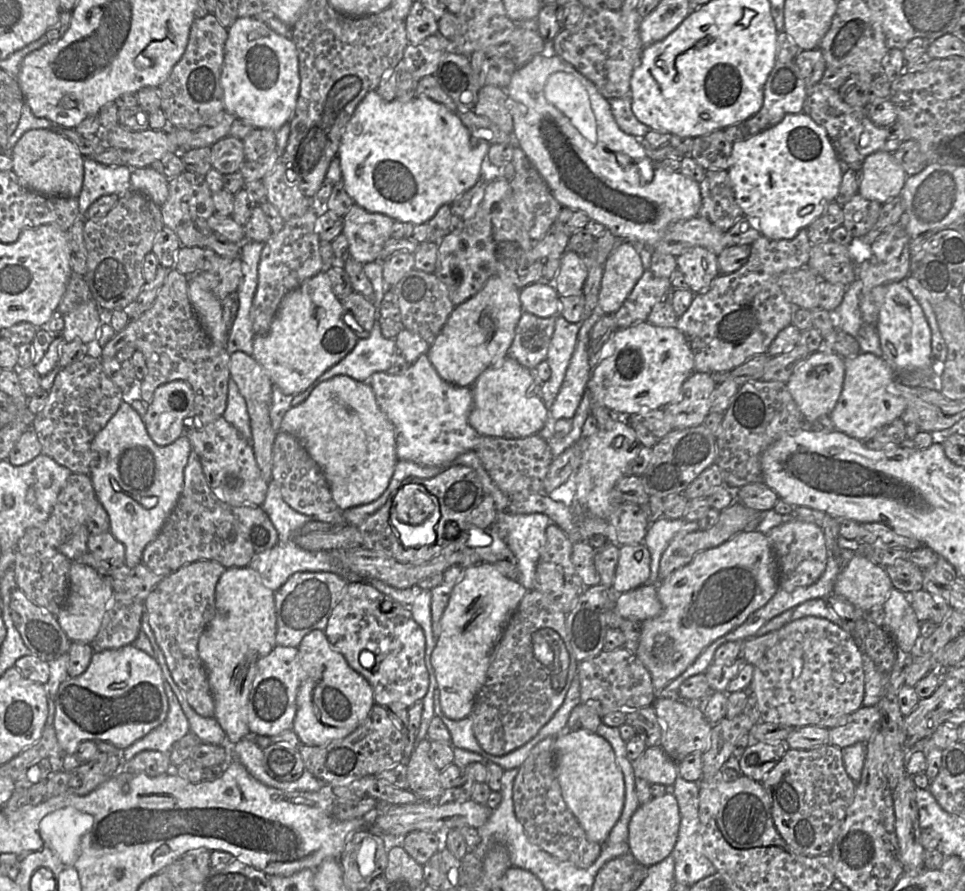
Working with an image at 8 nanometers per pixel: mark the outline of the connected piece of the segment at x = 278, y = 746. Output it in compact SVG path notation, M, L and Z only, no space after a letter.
M285 742L272 744L263 750L263 766L270 777L281 782L298 780L304 770L304 761L298 748Z

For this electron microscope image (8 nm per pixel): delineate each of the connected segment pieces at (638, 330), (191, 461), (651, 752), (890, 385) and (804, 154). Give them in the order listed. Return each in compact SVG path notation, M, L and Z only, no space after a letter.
M646 320L618 329L602 346L587 389L591 399L623 416L630 416L679 401L682 386L694 371L694 356L683 333L676 327L658 327Z
M192 450L184 471L182 493L159 534L144 549L142 563L162 575L200 560L217 561L225 568L246 567L256 555L271 549L277 542L278 533L260 506L232 506L213 493L200 458Z
M653 746L632 762L634 775L650 784L668 786L675 783L678 776L678 762L670 758L661 746Z
M860 352L856 356L843 359L845 364L844 384L838 401L832 412L829 414L829 417L833 421L836 430L857 440L866 440L884 426L890 424L895 419L900 418L906 409L906 399L898 391L896 382L908 387L917 386L905 384L903 378L905 375L910 374L897 373L884 357L878 357L873 353Z
M804 112L787 114L775 125L734 142L727 171L744 216L755 223L762 236L773 240L793 239L801 229L807 229L835 201L843 176L826 130Z

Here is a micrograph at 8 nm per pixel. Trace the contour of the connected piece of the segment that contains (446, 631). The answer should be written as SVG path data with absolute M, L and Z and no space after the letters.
M479 563L463 570L441 618L441 633L430 658L440 692L441 710L447 718L461 720L470 716L476 695L485 683L496 647L526 592L518 581L504 576L489 563Z

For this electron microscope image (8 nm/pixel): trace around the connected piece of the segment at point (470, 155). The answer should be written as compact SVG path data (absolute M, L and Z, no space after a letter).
M373 90L368 92L361 100L348 121L341 137L337 157L340 159L342 181L354 203L368 212L385 214L395 221L424 224L435 215L442 205L451 205L457 197L472 188L482 175L488 173L486 163L488 162L487 154L490 146L491 144L485 139L475 138L472 131L462 123L458 115L455 112L451 112L443 104L437 103L425 96L415 96L408 102L401 102L397 99L385 101L378 95L376 90Z

